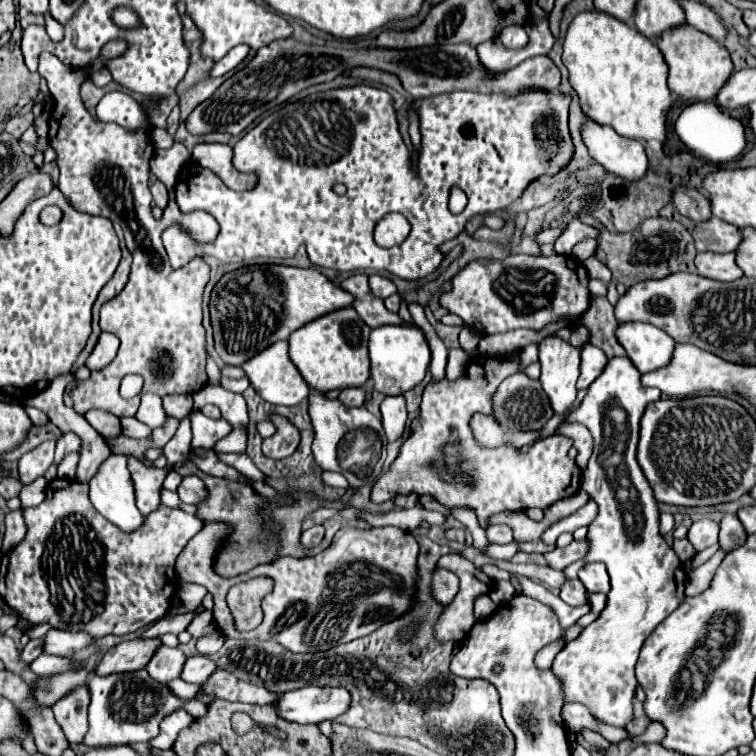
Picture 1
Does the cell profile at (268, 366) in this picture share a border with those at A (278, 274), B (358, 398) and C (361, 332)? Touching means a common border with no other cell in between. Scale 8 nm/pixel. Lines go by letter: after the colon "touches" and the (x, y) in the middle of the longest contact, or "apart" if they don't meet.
A: touches (262, 349)
B: apart
C: touches (296, 367)

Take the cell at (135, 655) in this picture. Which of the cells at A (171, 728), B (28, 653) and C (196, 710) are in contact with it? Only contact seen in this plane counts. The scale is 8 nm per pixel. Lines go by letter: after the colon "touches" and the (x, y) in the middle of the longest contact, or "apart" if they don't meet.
A: apart
B: apart
C: apart

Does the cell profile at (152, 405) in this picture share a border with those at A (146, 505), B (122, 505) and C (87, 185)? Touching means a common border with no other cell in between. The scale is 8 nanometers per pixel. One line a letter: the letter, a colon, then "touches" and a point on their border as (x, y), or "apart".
A: apart
B: apart
C: touches (153, 393)

